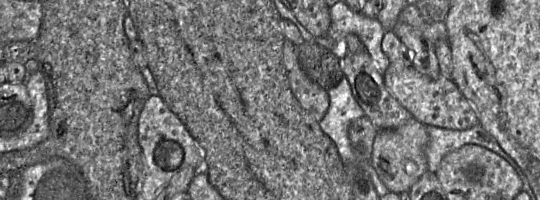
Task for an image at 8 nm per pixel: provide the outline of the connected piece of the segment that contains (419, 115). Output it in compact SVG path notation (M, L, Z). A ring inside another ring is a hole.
M390 63L384 73L384 81L387 89L398 102L411 113L415 120L426 126L466 130L479 122L474 108L452 79L443 76L432 79L419 73L413 66Z

